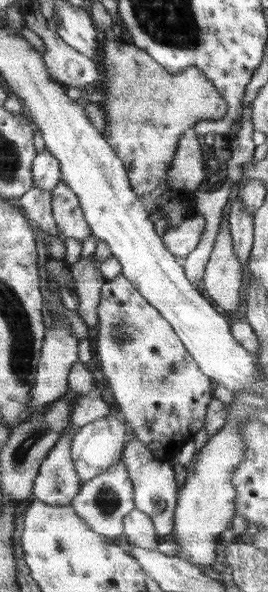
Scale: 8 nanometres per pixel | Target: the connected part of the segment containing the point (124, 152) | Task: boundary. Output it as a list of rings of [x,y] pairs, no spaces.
[[[105,38],[102,55],[100,56],[100,72],[102,82],[98,89],[104,93],[104,100],[99,102],[103,109],[107,126],[101,134],[104,141],[112,147],[116,157],[121,158],[128,171],[129,185],[136,192],[141,204],[150,203],[156,207],[158,216],[168,221],[167,228],[172,229],[178,223],[190,219],[194,215],[194,207],[190,207],[192,192],[186,193],[181,189],[169,187],[167,171],[172,161],[178,138],[196,122],[206,120],[218,121],[227,111],[225,101],[215,91],[210,80],[196,68],[186,68],[181,72],[168,73],[158,62],[145,52],[138,49],[129,40],[119,38]]]

